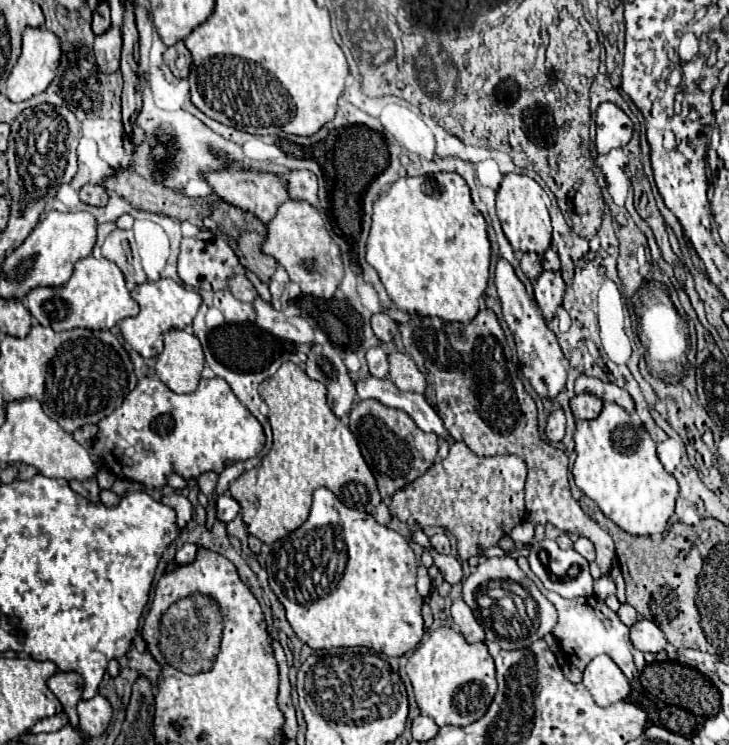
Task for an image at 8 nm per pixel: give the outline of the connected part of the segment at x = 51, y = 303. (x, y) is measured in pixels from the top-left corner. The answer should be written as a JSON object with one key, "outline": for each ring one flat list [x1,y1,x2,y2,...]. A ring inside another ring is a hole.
{"outline":[[93,255,83,257,75,263,75,271,65,285,59,287,35,287,25,297,29,313,53,331,67,331,75,327,85,329,111,329,125,317,135,317,139,305,133,301,125,287,121,269,109,259,95,259]]}

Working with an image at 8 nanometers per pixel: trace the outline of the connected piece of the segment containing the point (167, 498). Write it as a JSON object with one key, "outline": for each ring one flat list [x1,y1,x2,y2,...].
{"outline":[[181,493,163,495,163,497,161,497,161,503,163,503,163,505,169,505,171,509,175,509,175,513,177,513,177,525,179,525,179,527,185,527,185,525,191,521,193,507,191,507,187,495,181,495]]}

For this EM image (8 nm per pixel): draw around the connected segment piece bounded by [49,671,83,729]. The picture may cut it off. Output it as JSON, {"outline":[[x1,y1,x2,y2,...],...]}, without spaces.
{"outline":[[57,671,49,679,49,689,61,701,61,705,63,705,67,717,69,717,69,723,79,729,75,705,77,705,79,697,81,697,81,691,83,691,83,679,81,679,81,675,75,673,75,671]]}

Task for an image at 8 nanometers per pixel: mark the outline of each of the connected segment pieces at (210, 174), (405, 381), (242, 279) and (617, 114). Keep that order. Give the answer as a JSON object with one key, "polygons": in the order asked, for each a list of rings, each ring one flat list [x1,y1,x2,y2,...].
{"polygons":[[[221,169,221,171,207,171,203,173,203,179,209,183,209,187,227,203,241,207,245,211,255,213,263,223,267,223,277,207,289,199,285,191,285,183,279,175,273,173,253,173,253,171,241,171,241,169]],[[393,351,387,355,389,359,389,379,401,389,401,391,417,391,425,393,425,377,415,367,413,359,405,353]],[[233,275,233,277,229,277,227,287,229,287,229,291,233,293,233,297,237,297,239,301,253,303,253,299,257,297,255,287,251,285,251,281,249,281,245,275]],[[601,103,595,117,597,125,597,151,609,153,611,149,625,147,633,133,631,119,613,103]]]}

